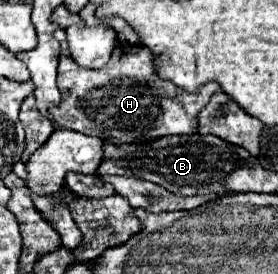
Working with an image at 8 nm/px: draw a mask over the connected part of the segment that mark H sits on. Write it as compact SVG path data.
M64 29L56 31L54 37L62 45L58 65L58 89L62 101L58 107L50 109L54 121L64 129L102 137L114 145L150 143L164 135L196 133L198 111L220 87L216 81L208 81L204 87L190 93L176 87L172 81L160 79L156 75L152 51L142 45L120 45L104 67L86 69L72 59Z

